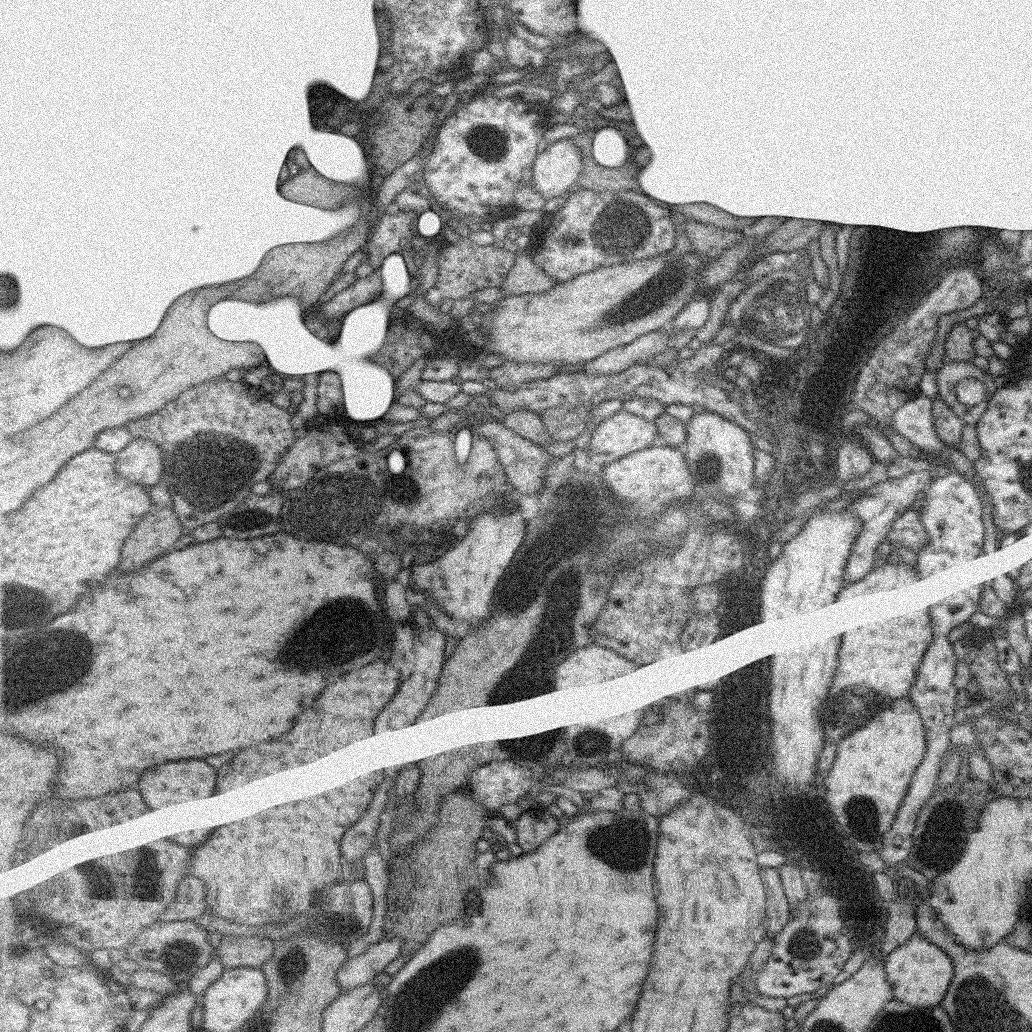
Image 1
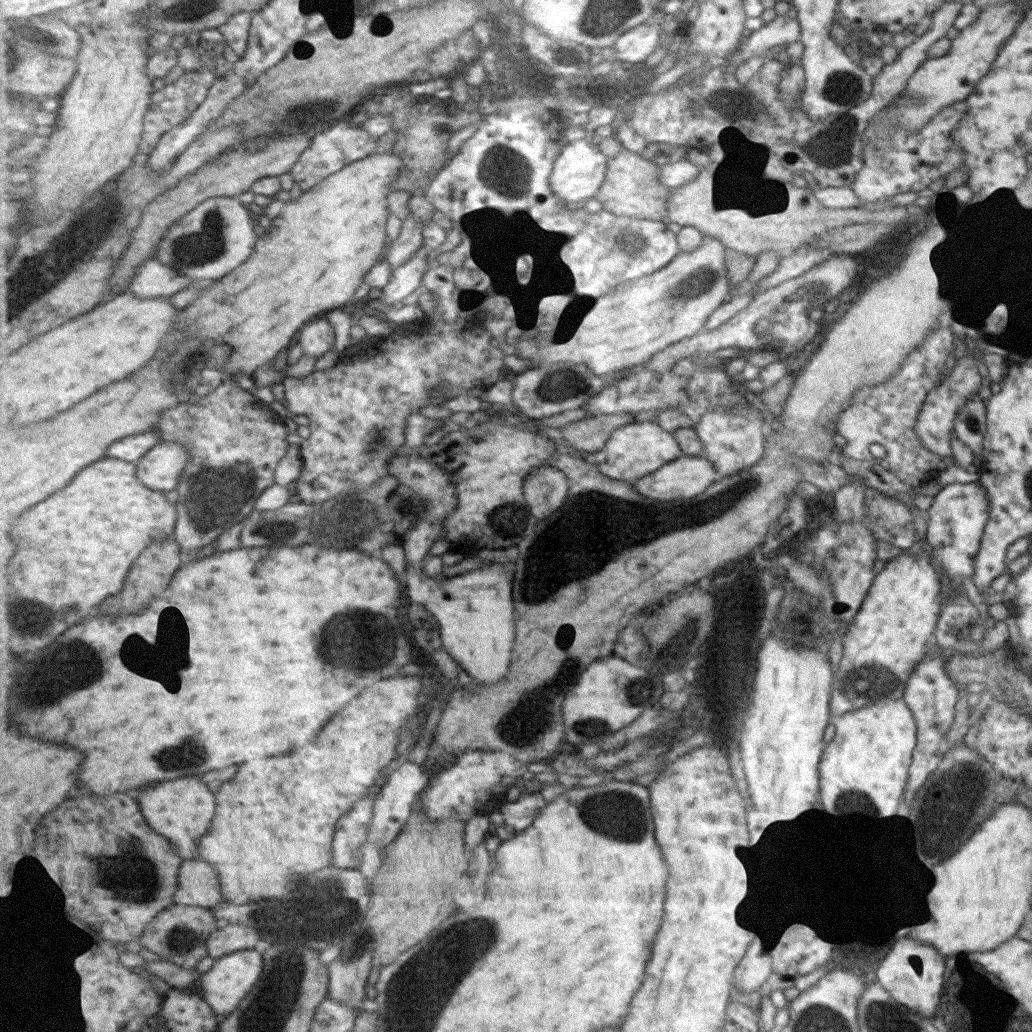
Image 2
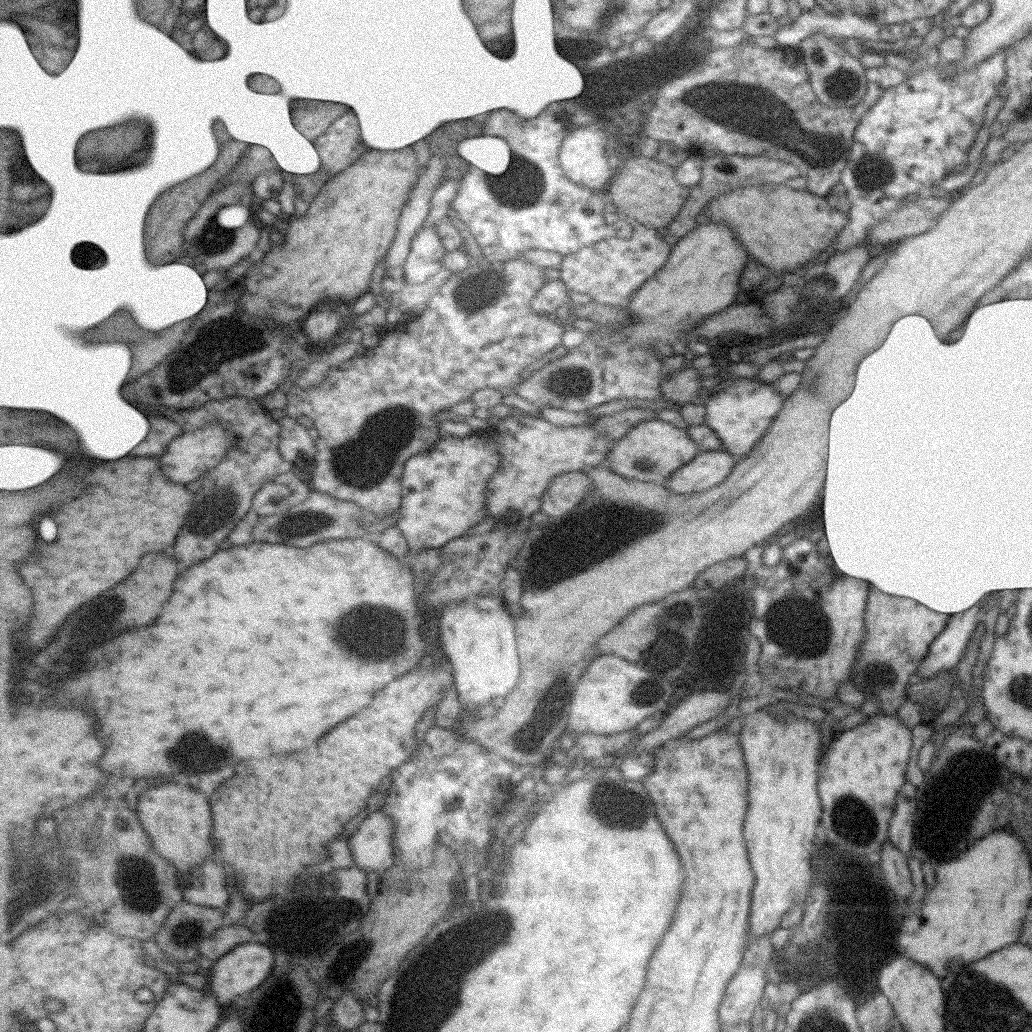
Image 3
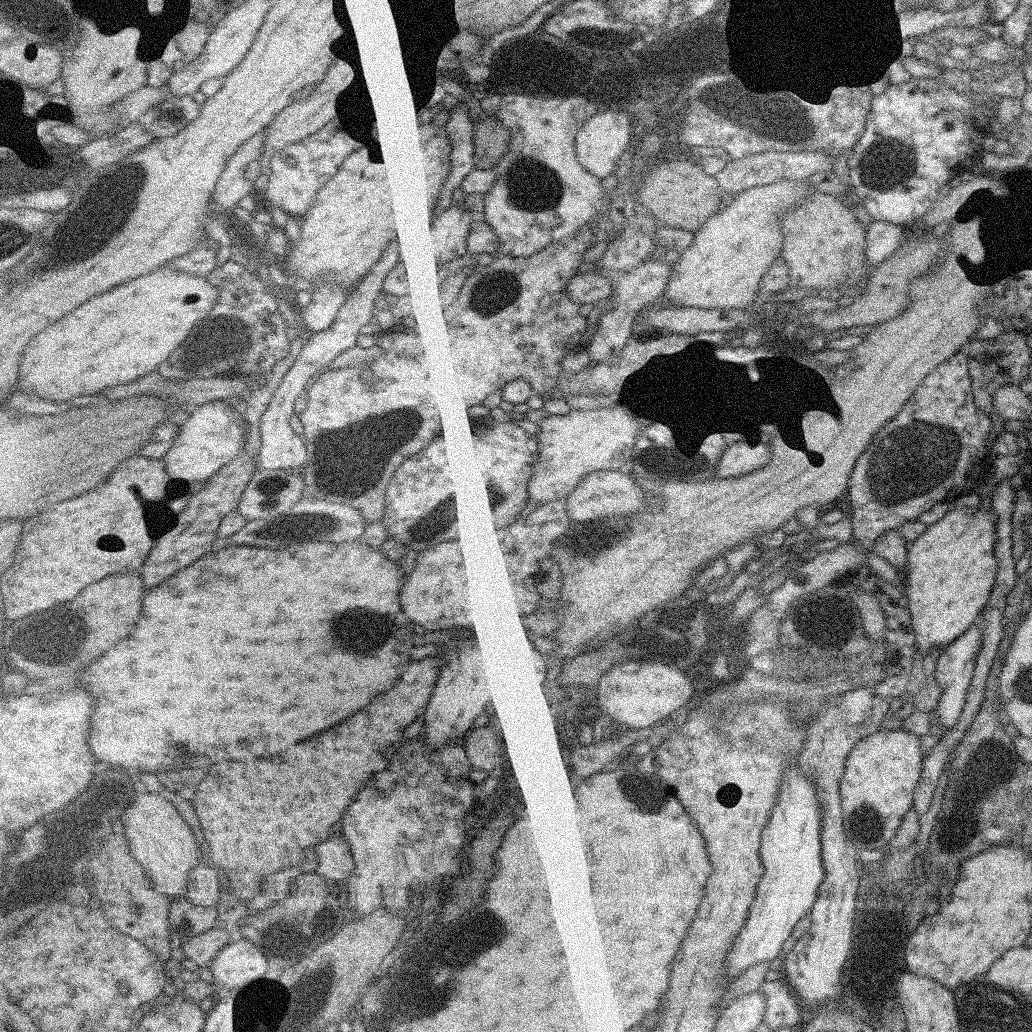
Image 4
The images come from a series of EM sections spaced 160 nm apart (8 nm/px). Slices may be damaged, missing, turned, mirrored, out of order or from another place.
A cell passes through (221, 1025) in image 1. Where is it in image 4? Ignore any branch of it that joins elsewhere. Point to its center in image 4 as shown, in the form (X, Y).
(242, 963)

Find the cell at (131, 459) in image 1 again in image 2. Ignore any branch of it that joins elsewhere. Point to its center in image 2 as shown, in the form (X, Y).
(163, 469)

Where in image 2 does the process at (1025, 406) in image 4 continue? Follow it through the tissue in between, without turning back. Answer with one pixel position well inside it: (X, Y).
(934, 426)

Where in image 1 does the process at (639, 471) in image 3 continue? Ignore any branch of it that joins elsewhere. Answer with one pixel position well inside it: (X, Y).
(626, 433)

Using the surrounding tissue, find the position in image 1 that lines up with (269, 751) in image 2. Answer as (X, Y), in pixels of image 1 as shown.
(264, 737)

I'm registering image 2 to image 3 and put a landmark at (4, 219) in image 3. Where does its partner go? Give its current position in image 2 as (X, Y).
(4, 219)

